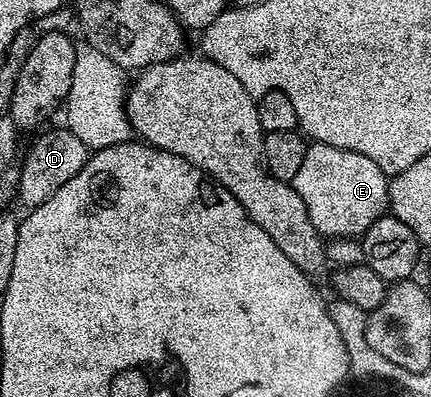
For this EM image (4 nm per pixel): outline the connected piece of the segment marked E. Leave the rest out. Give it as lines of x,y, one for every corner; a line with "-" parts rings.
323,142
311,143
305,152
304,161
292,181
294,191
308,209
309,219
318,234
332,240
358,238
360,234
373,227
374,222
383,217
389,209
389,177
368,156
360,152
351,152
344,148
335,148

